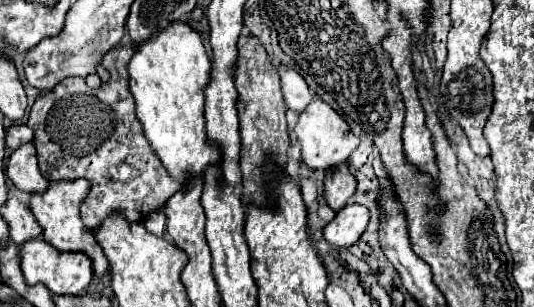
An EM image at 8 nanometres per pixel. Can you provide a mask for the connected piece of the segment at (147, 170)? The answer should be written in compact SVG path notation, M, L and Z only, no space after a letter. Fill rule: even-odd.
M117 46L105 54L111 80L101 90L89 88L83 78L65 78L53 92L35 100L27 122L35 132L39 168L47 180L85 178L91 182L91 194L81 206L81 218L91 230L97 230L111 212L123 214L129 222L147 220L151 212L161 210L181 190L179 182L169 178L161 162L157 162L141 132L141 122L137 122L127 72L129 58L135 52L135 46Z

